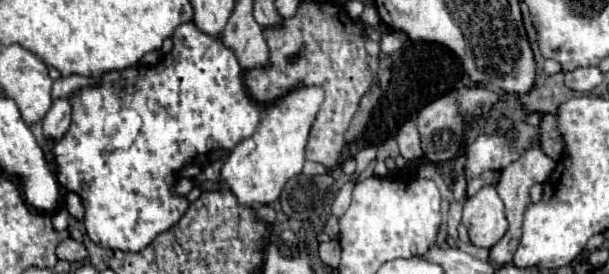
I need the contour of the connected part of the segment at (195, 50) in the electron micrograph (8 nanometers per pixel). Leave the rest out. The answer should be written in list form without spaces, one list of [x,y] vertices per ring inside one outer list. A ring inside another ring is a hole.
[[[186,22],[182,26],[178,26],[178,30],[172,36],[174,40],[174,48],[172,52],[168,52],[156,66],[132,66],[126,70],[112,70],[106,72],[98,78],[98,84],[94,86],[86,86],[76,90],[68,102],[72,106],[72,122],[70,122],[70,130],[64,134],[64,138],[60,142],[56,142],[50,150],[52,158],[54,158],[54,168],[56,168],[56,180],[58,184],[66,190],[66,192],[74,192],[82,198],[86,216],[84,216],[84,226],[86,226],[86,234],[94,244],[100,244],[102,248],[108,250],[126,250],[126,252],[138,252],[144,250],[158,234],[170,230],[170,226],[178,224],[178,220],[182,218],[182,214],[186,214],[190,202],[184,196],[178,196],[174,192],[174,186],[178,182],[178,176],[182,172],[184,166],[192,164],[194,158],[198,154],[208,154],[212,150],[232,150],[238,142],[242,142],[244,138],[250,138],[250,134],[254,134],[254,130],[258,128],[260,122],[260,114],[262,114],[262,106],[258,102],[254,102],[246,90],[246,86],[242,84],[244,76],[242,76],[242,66],[238,64],[238,58],[234,54],[232,48],[224,46],[222,38],[210,38],[208,34],[202,34],[194,22]],[[132,112],[140,118],[140,128],[134,132],[132,130]]]

